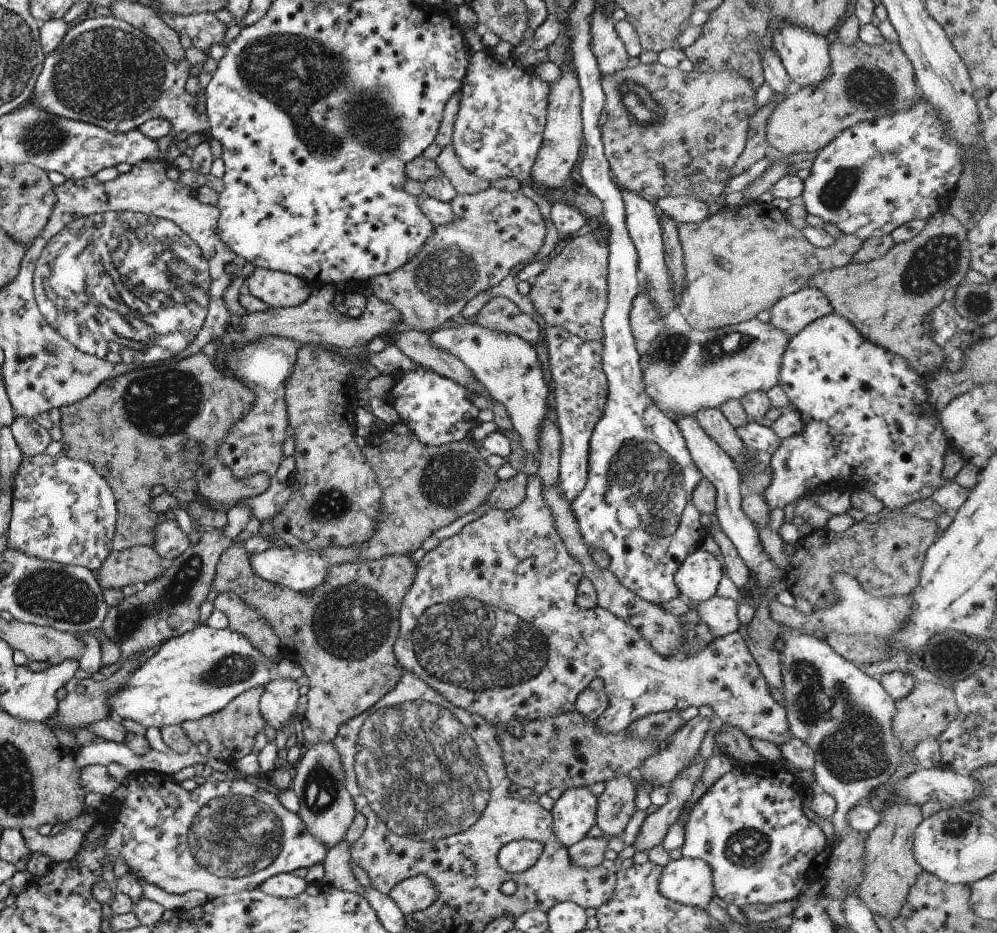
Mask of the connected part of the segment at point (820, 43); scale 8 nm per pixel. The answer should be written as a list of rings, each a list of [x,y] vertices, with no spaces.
[[[779,22],[770,33],[773,50],[779,56],[791,81],[799,84],[800,87],[811,86],[811,84],[818,84],[827,76],[830,58],[825,36],[813,34],[807,28],[791,26],[787,22]]]

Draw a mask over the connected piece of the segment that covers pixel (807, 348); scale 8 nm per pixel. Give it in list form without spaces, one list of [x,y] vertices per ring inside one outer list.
[[[831,313],[827,316],[821,316],[817,318],[815,322],[807,324],[803,330],[797,332],[789,340],[787,348],[783,350],[781,354],[781,364],[779,364],[779,376],[778,376],[778,385],[781,387],[781,390],[785,392],[790,404],[796,409],[799,413],[800,419],[803,423],[803,430],[799,434],[793,434],[789,438],[780,439],[779,446],[775,448],[775,452],[768,456],[765,460],[769,465],[769,470],[771,470],[771,478],[769,478],[769,484],[767,488],[761,492],[765,504],[769,506],[769,510],[773,508],[784,508],[790,502],[798,501],[800,498],[805,497],[805,490],[811,490],[819,484],[827,484],[828,480],[847,480],[851,476],[859,476],[857,480],[857,486],[861,484],[861,490],[869,492],[871,496],[879,500],[885,510],[897,511],[911,502],[919,502],[920,500],[930,499],[931,494],[935,490],[939,490],[941,486],[947,484],[947,480],[941,478],[941,472],[943,472],[943,457],[948,447],[948,442],[943,436],[943,430],[939,426],[939,412],[927,412],[925,410],[925,388],[923,388],[923,376],[913,372],[907,362],[901,358],[901,356],[895,356],[887,350],[883,350],[881,346],[865,340],[847,320],[841,318],[838,314]]]

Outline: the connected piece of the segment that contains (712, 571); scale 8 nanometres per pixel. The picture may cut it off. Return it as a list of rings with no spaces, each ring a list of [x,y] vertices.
[[[698,548],[689,553],[673,574],[673,584],[680,595],[700,603],[715,595],[724,569],[711,553]]]

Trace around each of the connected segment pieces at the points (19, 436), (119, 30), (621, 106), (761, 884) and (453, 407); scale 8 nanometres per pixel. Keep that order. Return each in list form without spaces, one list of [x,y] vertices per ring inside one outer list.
[[[14,417],[10,431],[23,456],[43,453],[50,441],[49,432],[31,418]]]
[[[96,15],[72,26],[63,35],[59,46],[46,55],[29,102],[47,114],[89,123],[117,133],[135,130],[147,120],[162,118],[170,124],[174,142],[181,142],[191,134],[205,135],[209,128],[205,112],[197,114],[193,109],[197,94],[190,95],[185,91],[189,68],[185,58],[171,62],[157,42],[129,23],[113,16]]]
[[[655,62],[603,74],[599,80],[606,112],[605,123],[600,126],[603,154],[620,189],[633,191],[647,201],[667,195],[688,196],[706,205],[724,195],[731,165],[743,152],[749,120],[757,110],[756,89],[747,78],[731,69],[686,72]]]
[[[776,763],[735,764],[703,792],[689,810],[685,821],[683,857],[704,860],[711,870],[716,896],[730,906],[762,904],[771,906],[799,896],[813,880],[821,879],[828,856],[828,841],[817,825],[801,811],[805,790],[801,780]]]
[[[418,367],[413,372],[403,372],[395,378],[387,401],[397,413],[400,425],[413,432],[421,444],[439,446],[463,441],[471,428],[479,424],[480,410],[473,406],[471,396],[475,394],[461,384],[439,376],[433,370]]]

